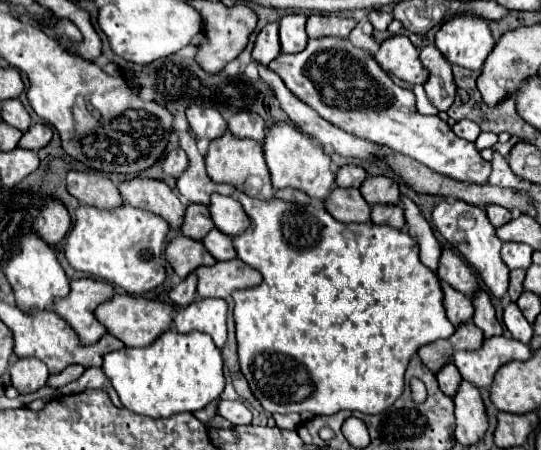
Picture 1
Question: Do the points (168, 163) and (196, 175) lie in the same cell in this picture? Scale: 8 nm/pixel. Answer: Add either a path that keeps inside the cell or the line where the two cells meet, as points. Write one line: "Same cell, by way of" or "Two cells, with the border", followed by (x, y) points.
Two cells, with the border (176, 178), (183, 174), (185, 170), (188, 170), (189, 167), (189, 157), (187, 156), (187, 154), (185, 154), (185, 151), (180, 148)

